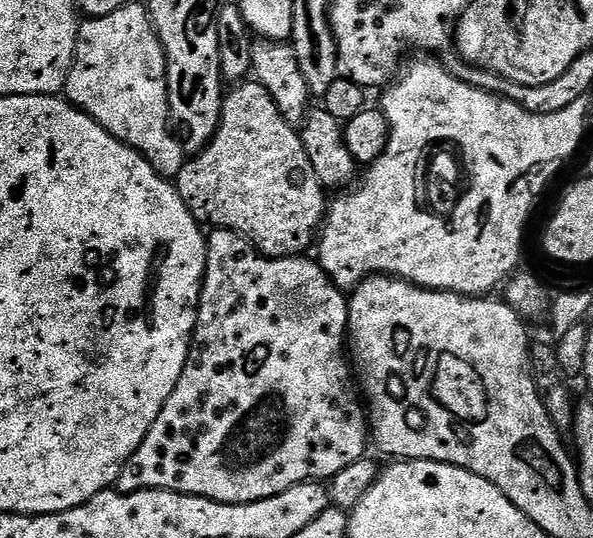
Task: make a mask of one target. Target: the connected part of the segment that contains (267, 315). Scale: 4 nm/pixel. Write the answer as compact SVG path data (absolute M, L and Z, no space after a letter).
M213 228L206 237L208 246L206 247L206 275L202 283L202 291L200 292L200 306L196 312L196 332L192 335L192 345L188 348L188 358L186 359L186 367L182 371L182 375L178 379L178 383L174 387L174 391L170 395L170 399L166 399L166 403L162 407L162 411L158 415L158 419L154 423L154 427L150 427L150 431L146 435L146 439L138 447L138 451L134 451L134 455L127 463L124 464L124 470L120 472L115 488L121 493L133 493L134 491L142 491L143 489L165 489L166 491L174 491L175 493L189 493L195 497L205 497L211 501L218 503L230 503L237 505L238 503L254 503L262 499L270 499L274 495L278 495L282 491L286 491L295 485L301 485L304 481L319 481L330 479L334 475L338 475L338 471L342 471L346 467L350 467L350 463L354 463L358 458L365 456L367 445L370 445L370 421L366 416L366 405L362 400L361 394L358 392L357 382L354 380L353 370L350 368L349 358L346 356L346 334L348 331L348 302L345 290L340 289L334 282L328 278L326 271L320 266L319 260L313 259L308 255L297 255L294 257L266 257L252 242L247 241L245 237L241 237L239 233L232 233L228 229Z

